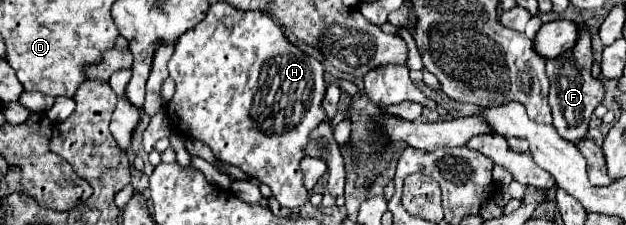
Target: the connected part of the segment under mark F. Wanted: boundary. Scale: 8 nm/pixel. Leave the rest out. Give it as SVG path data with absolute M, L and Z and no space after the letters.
M581 25L579 41L571 51L565 51L557 59L547 61L547 75L551 81L551 93L549 93L549 107L553 111L553 127L557 133L565 133L565 139L571 143L577 143L585 137L591 113L595 107L603 101L603 83L591 77L591 65L593 65L593 53L591 53L591 35Z

